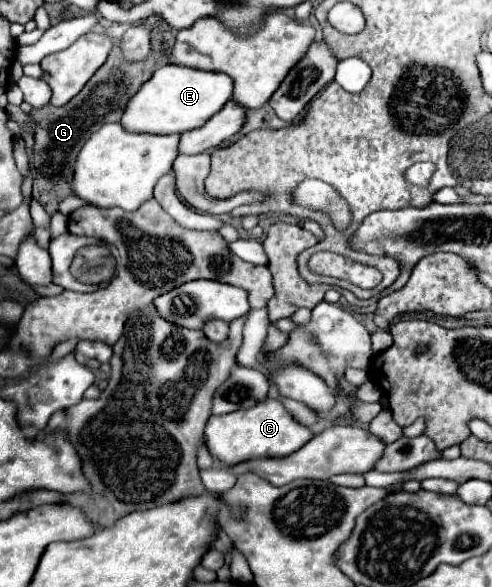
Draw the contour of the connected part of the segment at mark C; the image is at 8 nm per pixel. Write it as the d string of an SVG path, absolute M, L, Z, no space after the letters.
M265 399L251 409L233 411L227 415L211 415L205 427L205 445L223 467L233 467L233 463L243 463L245 459L269 459L289 455L303 447L309 439L311 431L299 425L275 399Z

